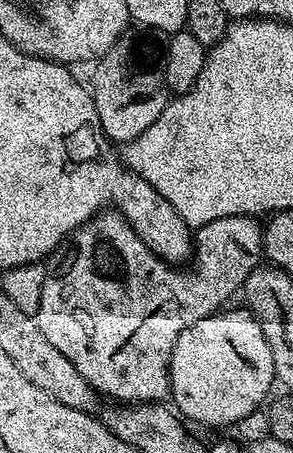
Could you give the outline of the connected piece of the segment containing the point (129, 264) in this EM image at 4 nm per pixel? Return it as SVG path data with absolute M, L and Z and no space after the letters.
M115 210L97 212L92 219L86 221L84 225L72 233L70 242L57 248L51 256L47 257L46 271L42 282L42 298L38 302L38 310L35 315L36 324L42 330L42 334L46 334L50 346L54 346L61 354L66 354L66 358L70 358L70 362L74 362L74 370L78 370L78 374L82 374L82 378L86 378L86 382L90 382L90 386L101 397L107 398L109 396L112 399L109 401L119 402L124 406L159 404L167 401L170 396L168 367L172 364L172 351L174 350L174 342L178 342L178 334L182 334L182 330L190 330L190 326L194 326L194 322L221 311L227 305L224 303L235 292L237 295L243 289L246 278L250 278L252 271L261 267L263 254L264 229L257 217L227 216L226 218L214 218L214 222L206 222L201 228L195 229L194 251L190 267L187 270L181 270L179 267L167 264L165 260L159 260L148 249L146 242L142 242L142 238L138 238L138 234L130 226L130 222L126 222L126 218L121 212Z

